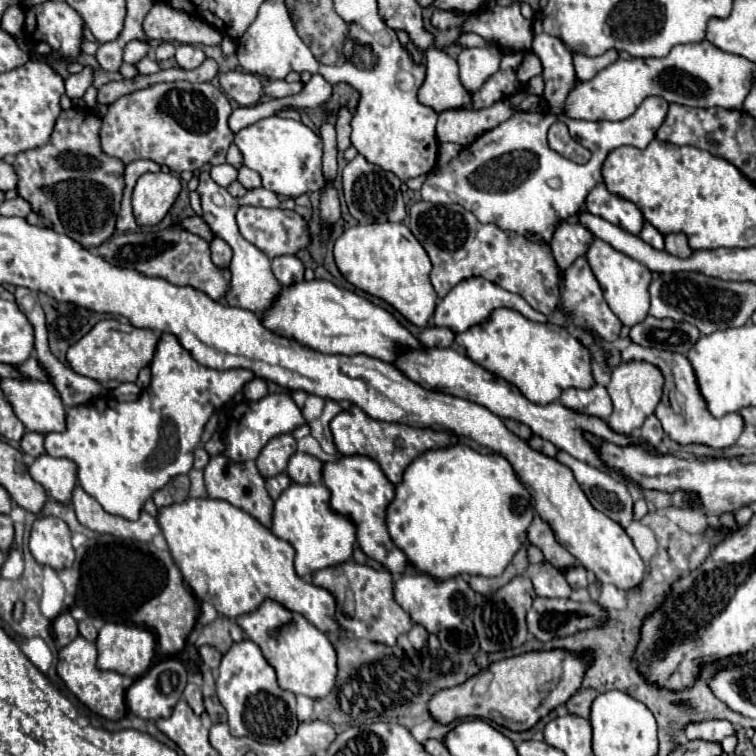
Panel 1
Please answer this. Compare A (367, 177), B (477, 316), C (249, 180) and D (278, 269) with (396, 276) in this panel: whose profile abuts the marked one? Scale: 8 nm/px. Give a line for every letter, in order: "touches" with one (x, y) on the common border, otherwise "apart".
A: touches (379, 222)
B: touches (434, 311)
C: apart
D: apart

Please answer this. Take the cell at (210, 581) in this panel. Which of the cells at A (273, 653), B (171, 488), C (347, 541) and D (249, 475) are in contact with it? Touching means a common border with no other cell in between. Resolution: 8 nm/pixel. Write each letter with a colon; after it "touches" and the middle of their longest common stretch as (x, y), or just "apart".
A: touches (288, 609)
B: touches (172, 503)
C: touches (294, 554)
D: touches (240, 509)

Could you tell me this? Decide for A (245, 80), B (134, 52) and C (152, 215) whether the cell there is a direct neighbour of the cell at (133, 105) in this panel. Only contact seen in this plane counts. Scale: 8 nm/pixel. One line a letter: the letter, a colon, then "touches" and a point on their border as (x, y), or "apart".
A: touches (222, 91)
B: apart
C: touches (171, 171)

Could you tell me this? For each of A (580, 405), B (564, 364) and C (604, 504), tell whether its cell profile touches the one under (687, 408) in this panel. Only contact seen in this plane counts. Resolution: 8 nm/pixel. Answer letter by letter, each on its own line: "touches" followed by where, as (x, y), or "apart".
A: apart
B: apart
C: apart

